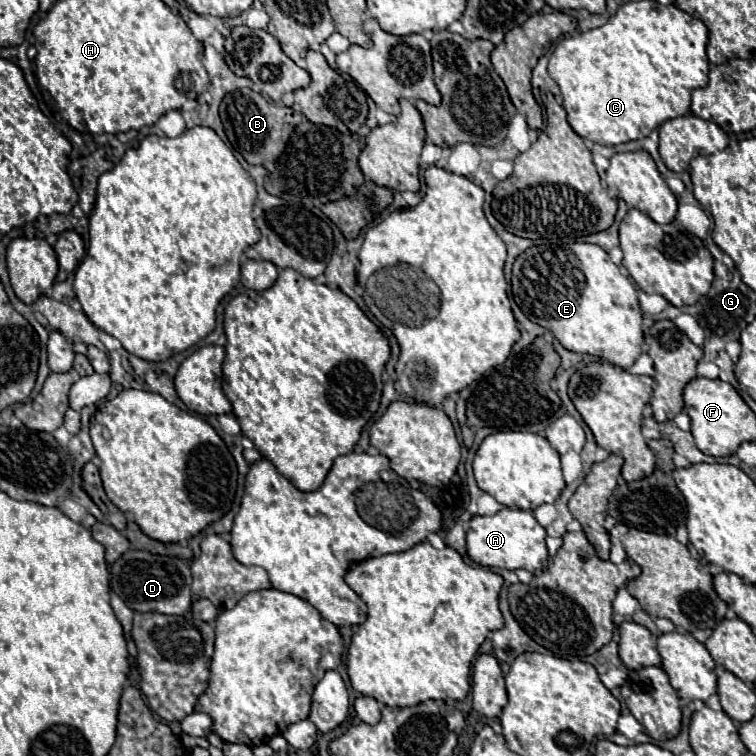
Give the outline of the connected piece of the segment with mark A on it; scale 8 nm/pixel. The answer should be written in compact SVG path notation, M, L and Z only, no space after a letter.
M504 507L496 515L480 517L474 515L468 523L466 531L466 549L468 557L484 567L502 567L502 569L526 569L530 573L540 571L548 565L548 549L546 549L546 531L530 511Z

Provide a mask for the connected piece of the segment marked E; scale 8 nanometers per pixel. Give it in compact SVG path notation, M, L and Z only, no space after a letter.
M534 245L526 249L512 267L512 295L522 313L552 331L568 351L590 353L622 369L632 367L642 353L644 333L638 291L598 245Z

